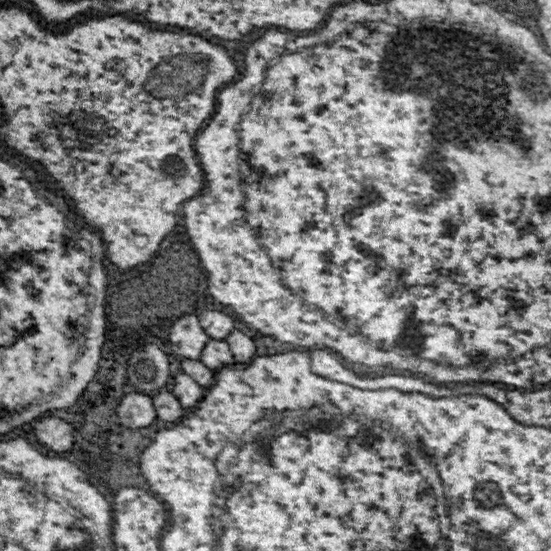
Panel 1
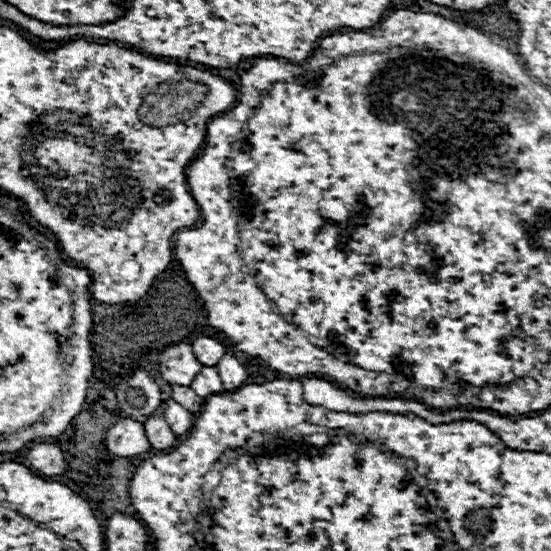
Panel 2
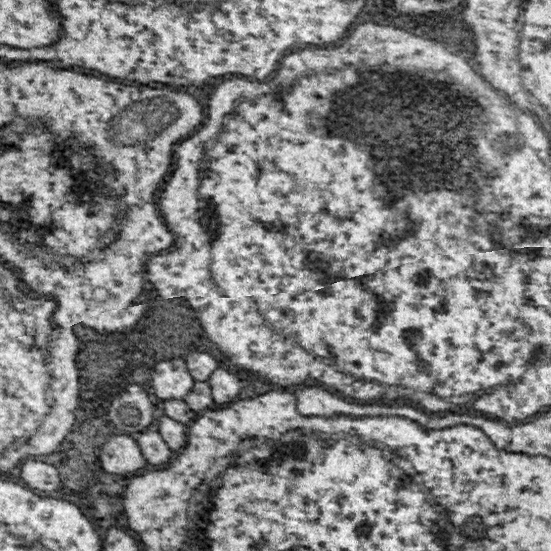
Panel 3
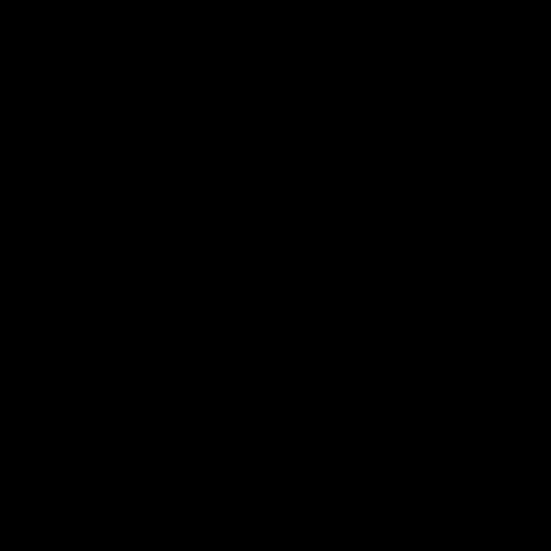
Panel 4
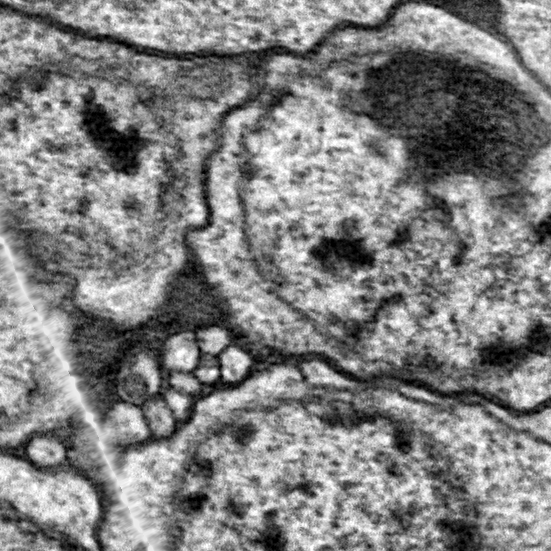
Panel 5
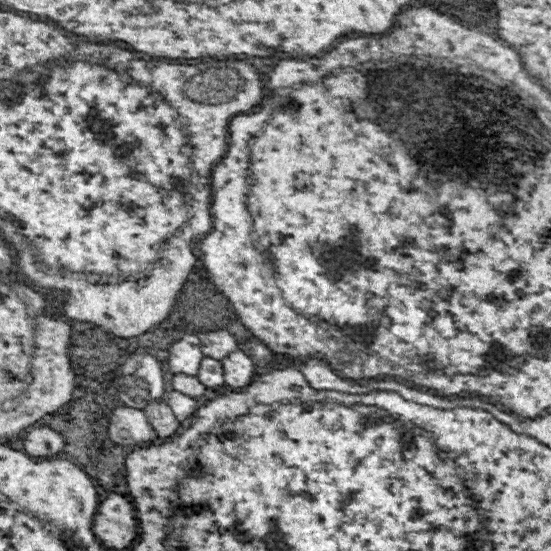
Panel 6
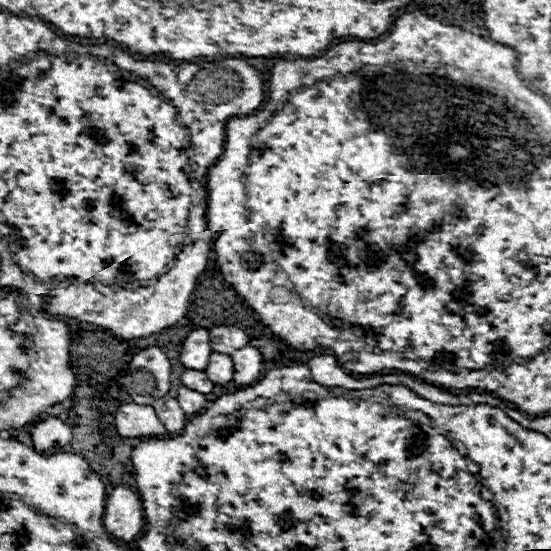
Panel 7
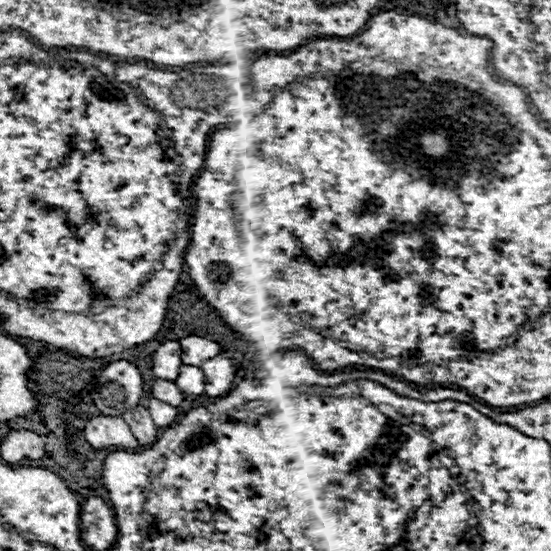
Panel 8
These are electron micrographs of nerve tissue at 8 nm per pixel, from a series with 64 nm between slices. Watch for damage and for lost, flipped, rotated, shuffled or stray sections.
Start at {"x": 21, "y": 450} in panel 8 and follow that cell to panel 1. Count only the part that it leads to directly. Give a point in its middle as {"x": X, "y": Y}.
{"x": 56, "y": 435}

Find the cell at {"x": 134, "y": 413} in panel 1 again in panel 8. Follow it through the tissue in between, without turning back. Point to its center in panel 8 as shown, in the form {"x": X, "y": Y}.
{"x": 102, "y": 431}

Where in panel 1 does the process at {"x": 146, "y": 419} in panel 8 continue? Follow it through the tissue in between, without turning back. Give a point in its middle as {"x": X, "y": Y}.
{"x": 167, "y": 405}

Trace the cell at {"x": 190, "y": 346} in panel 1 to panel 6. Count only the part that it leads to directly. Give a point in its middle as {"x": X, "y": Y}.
{"x": 186, "y": 358}

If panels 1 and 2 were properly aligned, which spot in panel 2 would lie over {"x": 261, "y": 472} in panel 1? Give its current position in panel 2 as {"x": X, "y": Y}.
{"x": 252, "y": 501}

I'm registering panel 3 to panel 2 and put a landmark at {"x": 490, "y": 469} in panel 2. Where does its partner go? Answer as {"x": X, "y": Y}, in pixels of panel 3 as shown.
{"x": 485, "y": 475}

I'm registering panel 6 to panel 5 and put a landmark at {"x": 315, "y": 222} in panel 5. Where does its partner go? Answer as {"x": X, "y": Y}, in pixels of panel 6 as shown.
{"x": 318, "y": 228}

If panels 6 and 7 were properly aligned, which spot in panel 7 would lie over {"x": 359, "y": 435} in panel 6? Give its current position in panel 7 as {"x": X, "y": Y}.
{"x": 367, "y": 433}

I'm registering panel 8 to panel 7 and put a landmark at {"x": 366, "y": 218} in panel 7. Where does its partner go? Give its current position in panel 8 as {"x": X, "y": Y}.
{"x": 329, "y": 218}

